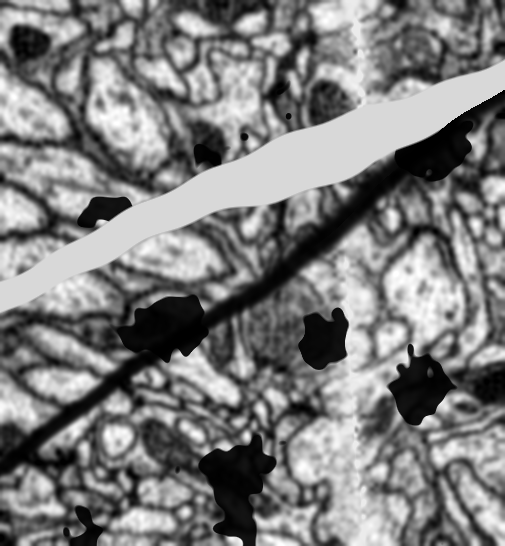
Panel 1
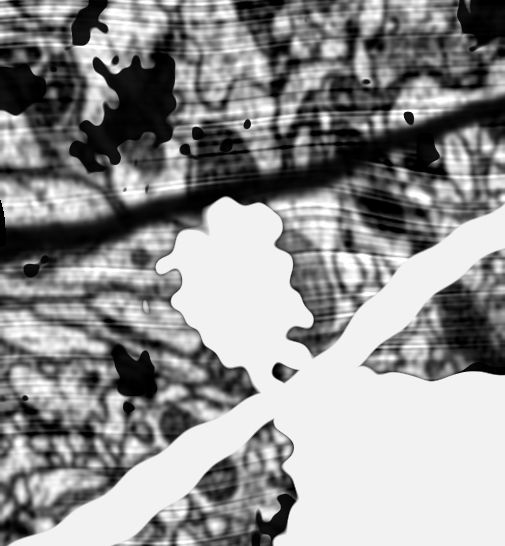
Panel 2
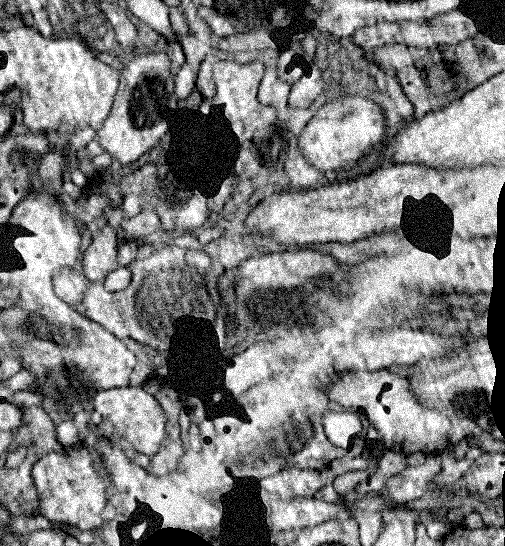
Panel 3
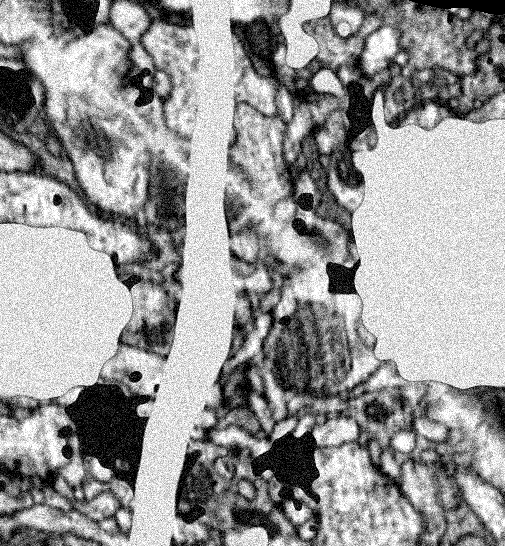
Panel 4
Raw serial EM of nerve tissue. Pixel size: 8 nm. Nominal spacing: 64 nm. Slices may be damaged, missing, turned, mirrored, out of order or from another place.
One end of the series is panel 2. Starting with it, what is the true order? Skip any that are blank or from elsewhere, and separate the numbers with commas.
2, 4, 1, 3

